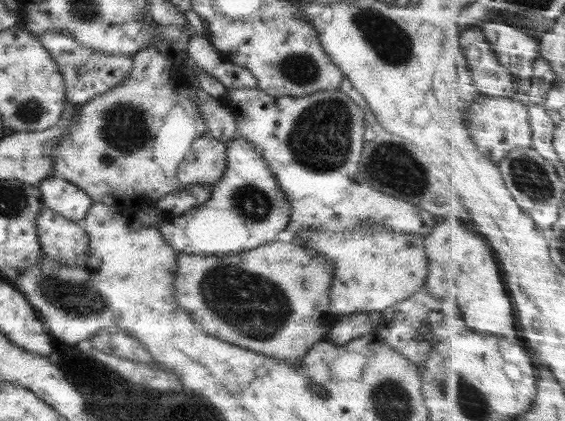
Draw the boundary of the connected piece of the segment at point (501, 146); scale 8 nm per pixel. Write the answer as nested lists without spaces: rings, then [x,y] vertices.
[[[483,94],[481,99],[473,103],[471,107],[465,107],[464,114],[466,124],[469,128],[474,140],[477,142],[477,148],[487,156],[497,167],[506,160],[507,156],[513,150],[521,150],[521,148],[529,148],[533,142],[533,128],[531,128],[531,114],[526,103],[517,101],[515,98],[493,97]]]

